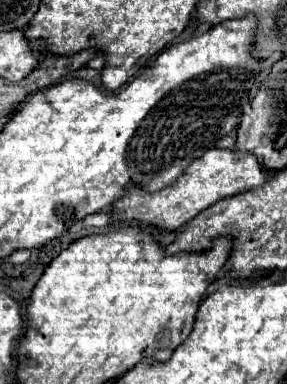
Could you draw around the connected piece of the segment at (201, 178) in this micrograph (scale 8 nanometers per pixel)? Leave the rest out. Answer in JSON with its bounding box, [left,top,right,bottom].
[108,148,266,232]

